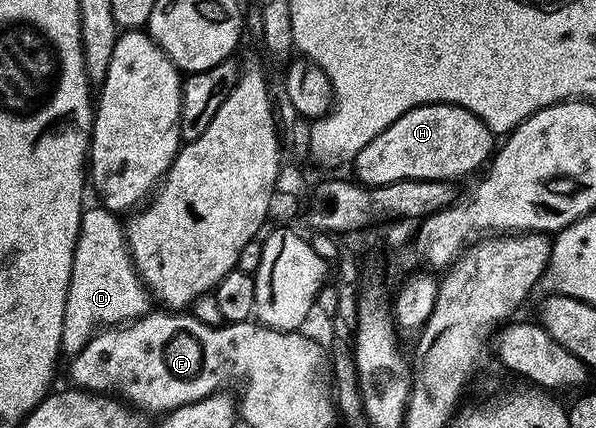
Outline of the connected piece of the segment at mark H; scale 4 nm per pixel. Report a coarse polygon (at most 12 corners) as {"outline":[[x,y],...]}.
{"outline":[[422,104],[357,152],[366,187],[459,181],[496,138],[466,107]]}

